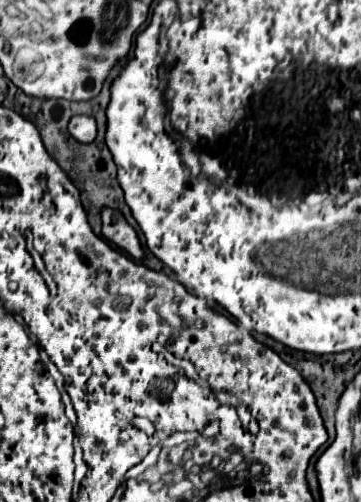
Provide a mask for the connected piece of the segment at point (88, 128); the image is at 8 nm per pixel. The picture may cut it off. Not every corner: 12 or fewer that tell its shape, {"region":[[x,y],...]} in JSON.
{"region":[[73,116],[69,132],[89,144],[97,136],[93,116]]}

